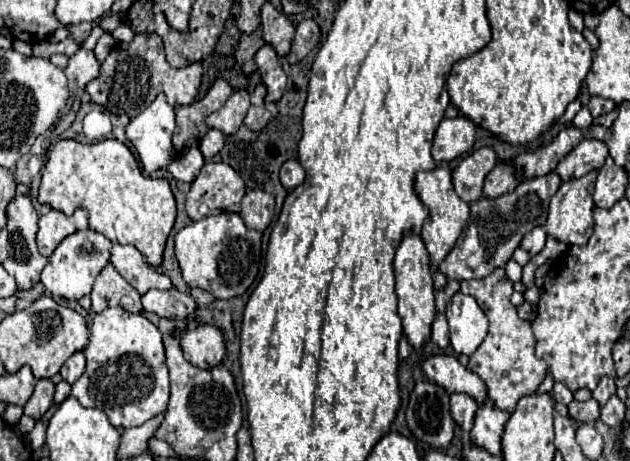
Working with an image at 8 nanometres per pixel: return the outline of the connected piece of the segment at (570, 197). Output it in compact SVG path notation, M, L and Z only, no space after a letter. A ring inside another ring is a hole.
M592 170L592 172L584 174L582 178L560 184L558 192L550 200L550 212L548 212L548 220L546 220L546 232L550 236L554 236L556 240L560 240L564 244L586 244L586 240L590 238L590 232L594 228L592 192L594 192L596 174L598 174L598 170Z

